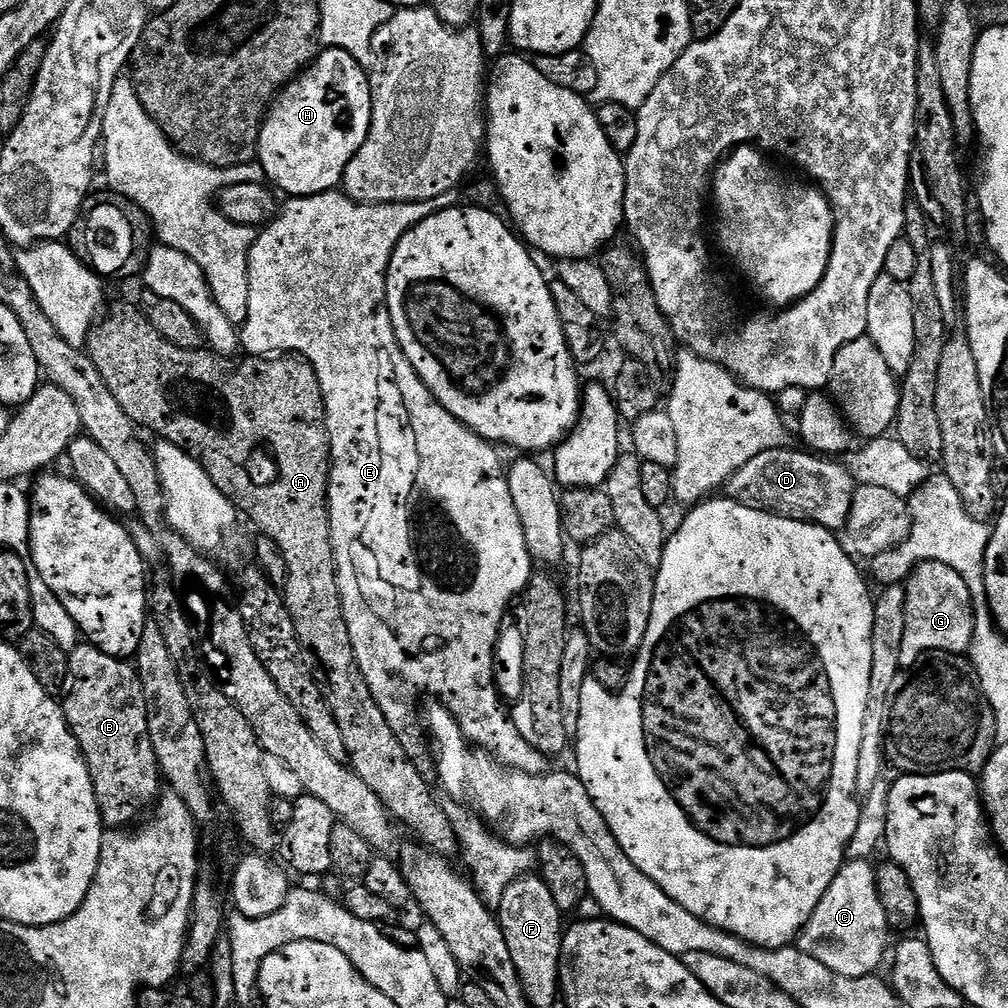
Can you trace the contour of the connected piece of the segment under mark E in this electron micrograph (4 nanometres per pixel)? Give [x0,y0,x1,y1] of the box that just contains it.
[239,190,546,774]

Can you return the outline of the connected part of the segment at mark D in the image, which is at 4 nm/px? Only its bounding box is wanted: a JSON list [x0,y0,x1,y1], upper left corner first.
[731,446,858,533]

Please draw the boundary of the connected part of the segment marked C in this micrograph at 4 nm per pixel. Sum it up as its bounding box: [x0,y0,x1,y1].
[798,860,890,978]

